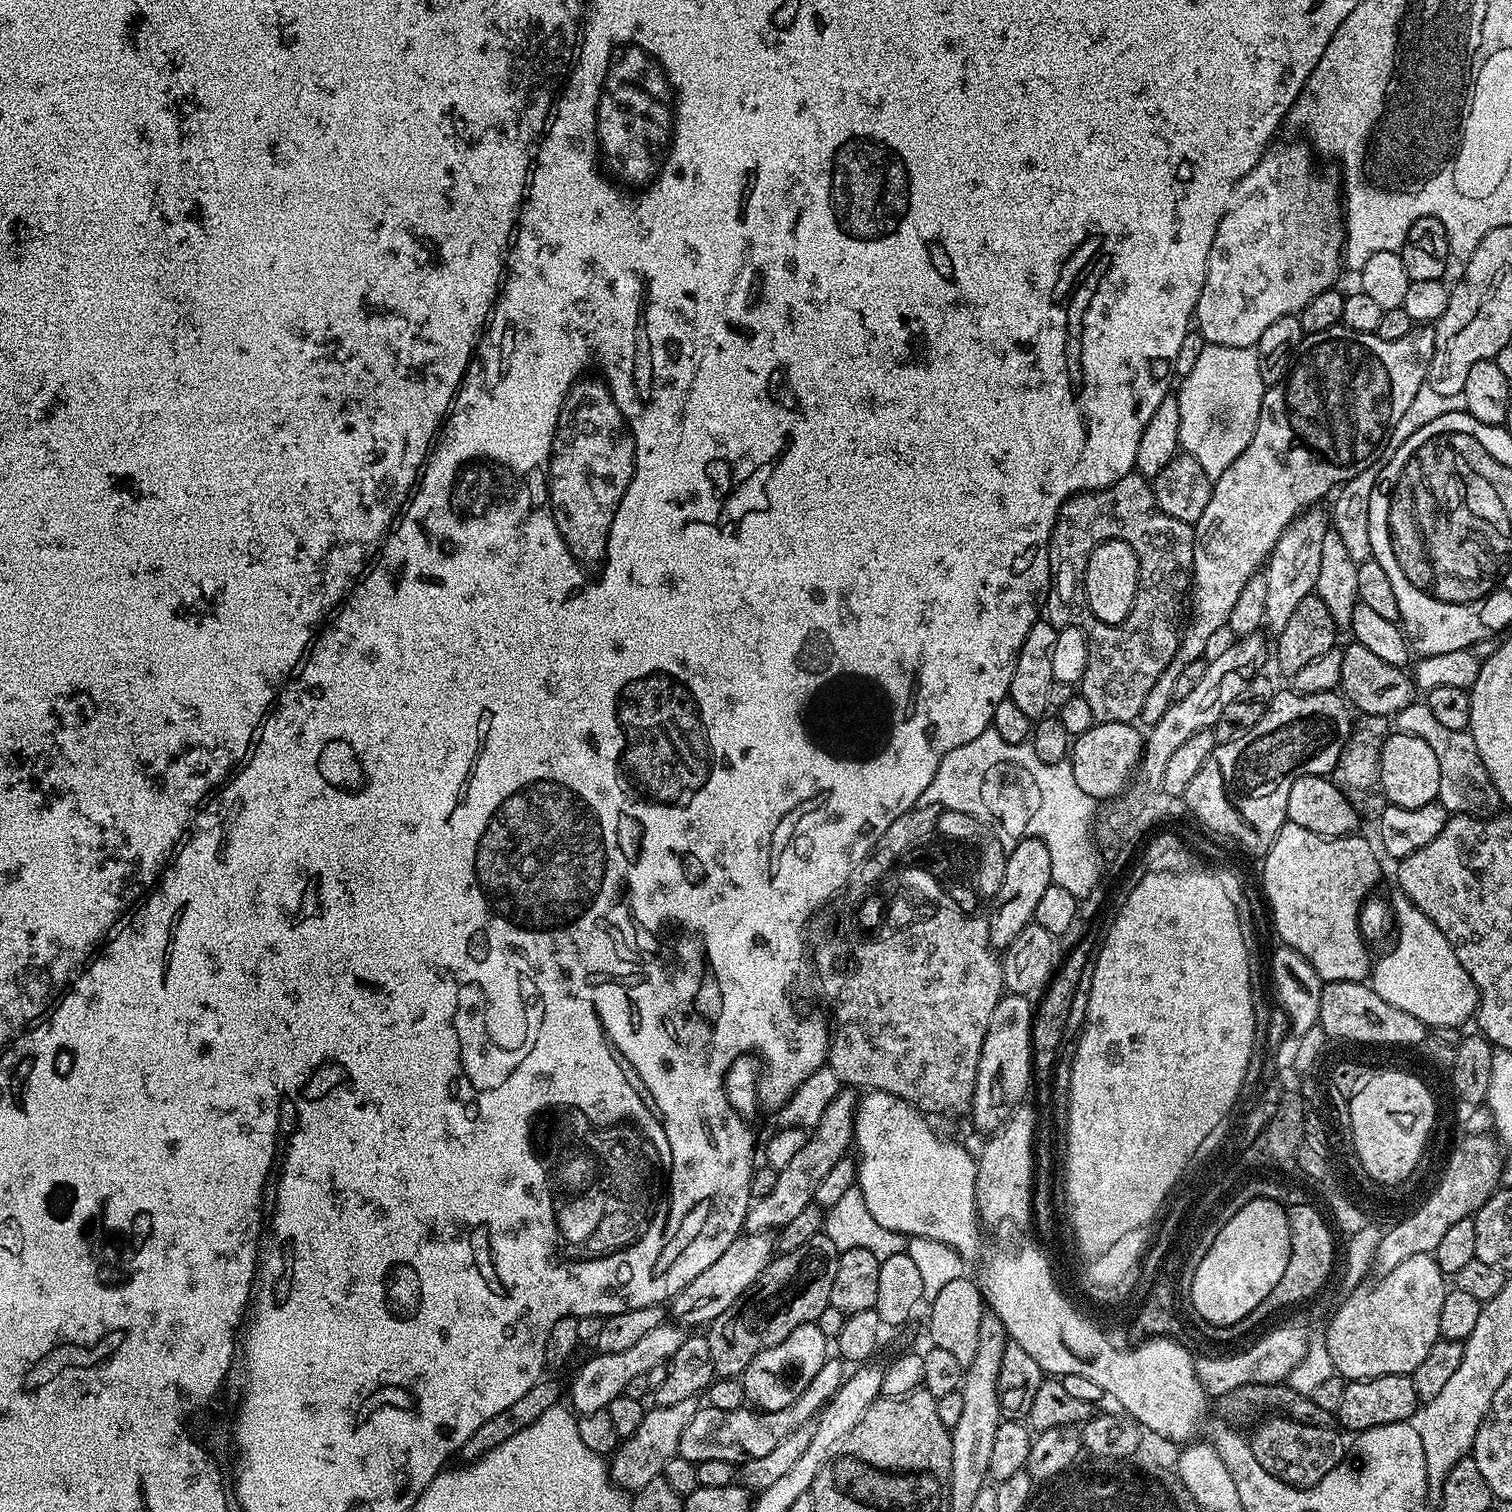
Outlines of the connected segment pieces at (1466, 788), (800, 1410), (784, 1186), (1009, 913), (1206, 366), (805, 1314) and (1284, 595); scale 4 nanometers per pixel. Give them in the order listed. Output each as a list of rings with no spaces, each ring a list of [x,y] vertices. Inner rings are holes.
[[[1413,702],[1406,705],[1403,710],[1397,712],[1394,717],[1394,724],[1399,731],[1406,734],[1414,734],[1422,738],[1430,745],[1430,750],[1434,750],[1434,758],[1438,758],[1438,770],[1440,771],[1440,794],[1438,803],[1444,807],[1450,814],[1488,814],[1493,810],[1491,808],[1501,807],[1502,801],[1500,795],[1496,793],[1496,788],[1492,785],[1491,778],[1488,777],[1488,771],[1484,769],[1482,758],[1478,754],[1478,746],[1474,746],[1472,733],[1465,730],[1446,730],[1446,726],[1440,725],[1430,714],[1427,703]]]
[[[829,1358],[825,1360],[822,1370],[814,1374],[814,1382],[806,1386],[806,1390],[786,1410],[749,1410],[747,1407],[738,1410],[714,1410],[707,1406],[701,1407],[699,1412],[690,1418],[690,1426],[682,1430],[682,1442],[680,1443],[679,1456],[698,1465],[711,1460],[730,1462],[734,1466],[742,1466],[748,1460],[763,1458],[778,1446],[784,1438],[802,1425],[809,1423],[827,1404],[828,1400],[839,1390],[840,1385],[846,1379],[845,1365],[839,1359]]]
[[[841,1090],[836,1093],[830,1106],[826,1106],[820,1121],[814,1125],[814,1131],[802,1146],[802,1150],[798,1150],[798,1154],[790,1158],[787,1167],[779,1169],[774,1190],[765,1197],[757,1199],[749,1207],[744,1219],[745,1233],[764,1234],[772,1230],[768,1228],[779,1230],[786,1222],[790,1222],[790,1218],[796,1217],[800,1211],[806,1210],[808,1204],[813,1203],[816,1187],[822,1182],[822,1178],[826,1178],[826,1174],[830,1174],[830,1170],[834,1170],[838,1161],[845,1159],[853,1147],[857,1107],[858,1096],[855,1091]]]
[[[1020,838],[1008,852],[1006,862],[1006,878],[1002,878],[1002,886],[996,895],[996,909],[992,916],[987,917],[990,938],[993,949],[1003,950],[1028,924],[1033,923],[1038,910],[1038,898],[1042,898],[1046,886],[1052,882],[1052,863],[1050,862],[1050,850],[1040,840]]]
[[[1205,343],[1202,354],[1198,354],[1198,362],[1194,362],[1194,370],[1183,377],[1184,384],[1178,391],[1180,412],[1208,412],[1202,416],[1202,432],[1196,434],[1190,418],[1190,432],[1180,430],[1181,449],[1194,457],[1198,466],[1206,470],[1213,478],[1221,476],[1250,446],[1256,433],[1256,423],[1260,417],[1260,407],[1264,401],[1266,386],[1262,382],[1262,374],[1258,374],[1258,358],[1255,347],[1239,348],[1238,346],[1222,346]]]
[[[821,1234],[798,1246],[798,1250],[769,1260],[760,1277],[736,1299],[734,1306],[722,1310],[707,1329],[717,1377],[743,1377],[746,1366],[763,1348],[790,1338],[798,1326],[817,1323],[822,1310],[830,1306],[830,1290],[838,1274],[840,1254],[834,1242]]]
[[[1313,506],[1297,515],[1278,538],[1262,572],[1266,578],[1266,614],[1263,627],[1269,628],[1272,634],[1278,634],[1286,626],[1286,622],[1290,622],[1290,614],[1294,614],[1294,606],[1298,606],[1302,598],[1315,593],[1321,569],[1322,538],[1329,528],[1329,513],[1325,509],[1323,512],[1320,506]]]

